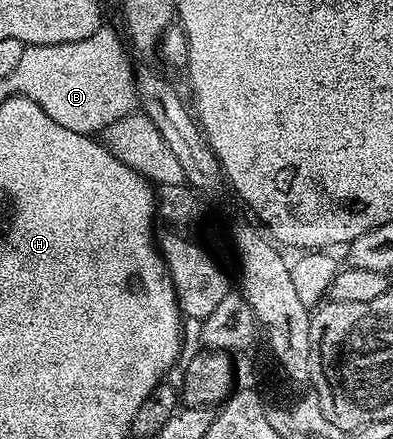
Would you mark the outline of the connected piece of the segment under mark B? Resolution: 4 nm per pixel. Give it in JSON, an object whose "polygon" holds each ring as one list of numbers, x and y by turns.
{"polygon":[[103,26,91,34,91,38,83,38,79,42,29,46,27,98,31,98,31,102,39,105,48,116,55,118,59,126,84,136,101,134,117,119,132,113,138,107,133,85,135,68,129,65,130,53,122,37,118,36,109,26]]}

